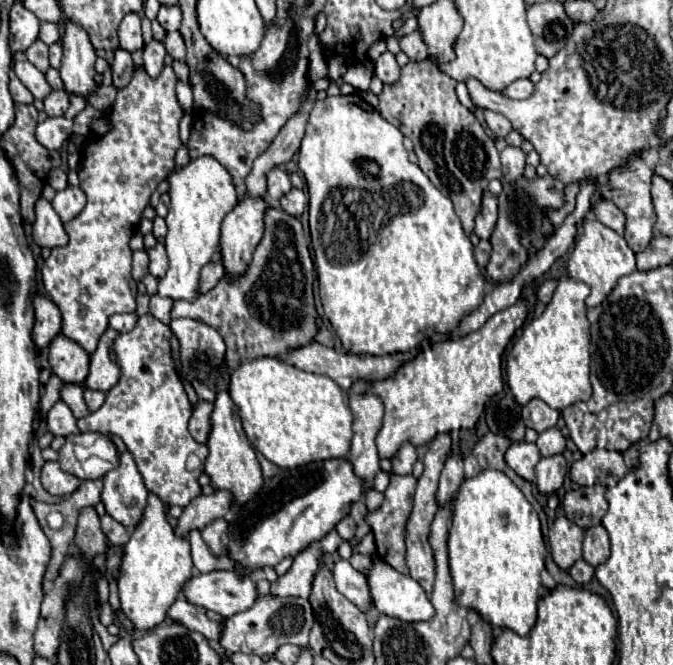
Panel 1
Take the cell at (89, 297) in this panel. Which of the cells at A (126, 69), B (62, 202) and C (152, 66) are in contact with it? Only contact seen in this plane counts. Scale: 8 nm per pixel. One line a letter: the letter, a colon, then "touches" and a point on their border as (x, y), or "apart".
A: touches (129, 81)
B: touches (82, 208)
C: touches (150, 76)

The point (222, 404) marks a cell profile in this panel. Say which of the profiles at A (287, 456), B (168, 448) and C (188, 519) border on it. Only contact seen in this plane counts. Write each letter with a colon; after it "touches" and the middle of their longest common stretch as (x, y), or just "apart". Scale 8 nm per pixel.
A: touches (241, 420)
B: touches (206, 457)
C: touches (228, 491)

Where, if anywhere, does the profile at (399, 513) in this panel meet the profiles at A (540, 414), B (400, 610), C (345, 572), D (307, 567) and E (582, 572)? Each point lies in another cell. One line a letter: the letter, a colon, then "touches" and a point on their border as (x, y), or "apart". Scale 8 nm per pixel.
A: apart
B: touches (391, 565)
C: apart
D: apart
E: apart

